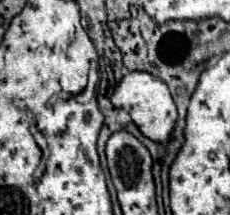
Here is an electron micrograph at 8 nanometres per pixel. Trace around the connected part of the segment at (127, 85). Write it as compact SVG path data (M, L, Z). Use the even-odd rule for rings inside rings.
M128 72L116 86L114 94L112 94L112 104L116 108L122 108L130 114L132 122L140 128L140 132L144 136L148 136L154 142L166 142L166 138L170 138L170 130L174 128L176 122L176 104L170 96L170 90L166 86L164 80L154 78L148 72Z

